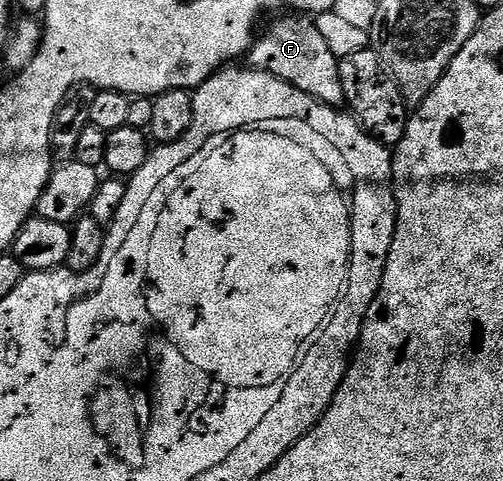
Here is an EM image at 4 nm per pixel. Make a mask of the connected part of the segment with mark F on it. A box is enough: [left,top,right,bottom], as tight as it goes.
[249,16,347,107]

